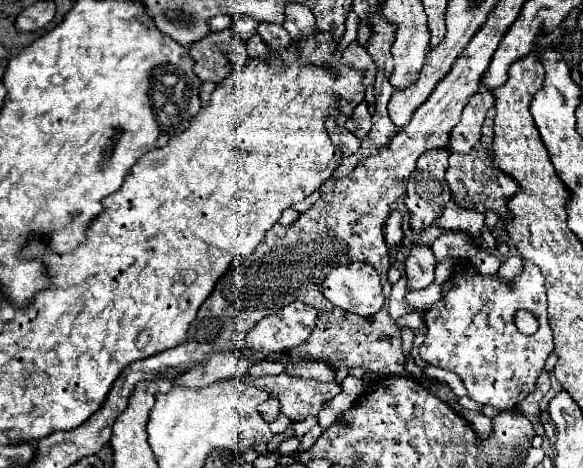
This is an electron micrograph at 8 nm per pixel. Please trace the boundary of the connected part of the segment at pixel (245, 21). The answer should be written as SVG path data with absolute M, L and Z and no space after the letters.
M239 16L239 20L237 20L237 34L239 34L239 38L245 42L245 40L249 40L255 32L257 32L257 22L251 20L249 16Z

